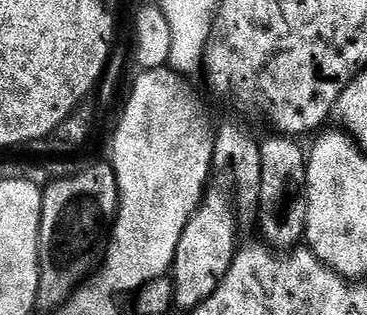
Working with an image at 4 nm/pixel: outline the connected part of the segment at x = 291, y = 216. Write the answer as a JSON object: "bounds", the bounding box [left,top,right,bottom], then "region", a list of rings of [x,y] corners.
{"bounds":[258,135,308,251],"region":[[[271,135],[260,141],[262,151],[262,195],[258,210],[258,229],[264,232],[263,240],[280,251],[291,251],[304,241],[308,214],[308,188],[306,171],[308,153],[297,138]]]}

